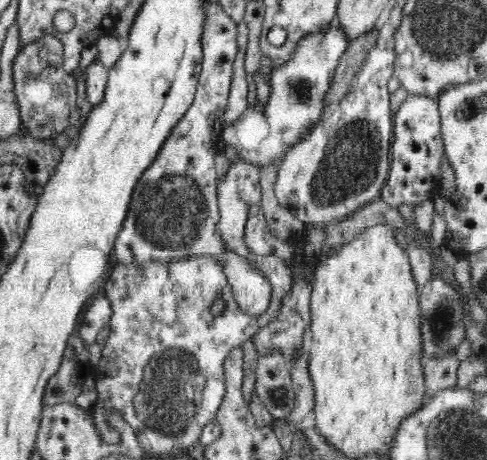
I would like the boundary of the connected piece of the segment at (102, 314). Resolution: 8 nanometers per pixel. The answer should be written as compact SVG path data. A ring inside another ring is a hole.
M105 295L97 296L91 300L91 304L87 306L87 310L81 316L77 334L84 346L89 347L89 344L95 344L97 334L107 324L109 324L109 299Z

